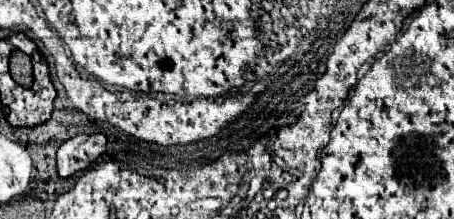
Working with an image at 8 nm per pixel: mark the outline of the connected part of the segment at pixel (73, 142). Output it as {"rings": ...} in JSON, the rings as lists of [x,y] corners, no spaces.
{"rings":[[[76,135],[60,145],[58,149],[58,177],[68,179],[76,171],[90,167],[106,151],[106,137],[96,135]]]}

